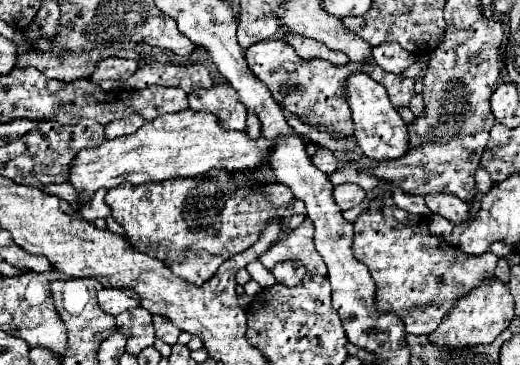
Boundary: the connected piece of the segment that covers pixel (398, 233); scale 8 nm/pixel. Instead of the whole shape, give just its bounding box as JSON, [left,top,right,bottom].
[355,195,499,335]

